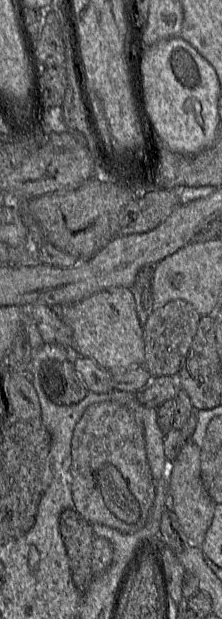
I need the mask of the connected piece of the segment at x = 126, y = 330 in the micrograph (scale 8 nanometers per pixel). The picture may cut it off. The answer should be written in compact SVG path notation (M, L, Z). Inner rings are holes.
M130 288L106 289L77 303L51 308L73 330L71 352L74 355L91 358L105 369L143 366L144 328L137 315Z

